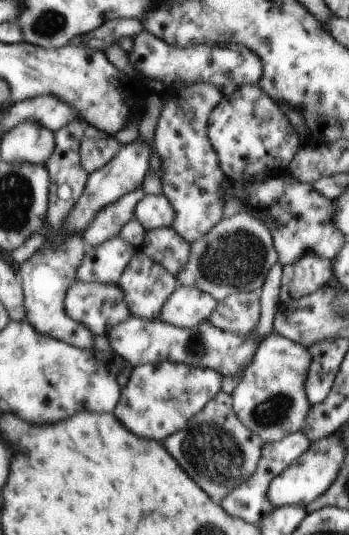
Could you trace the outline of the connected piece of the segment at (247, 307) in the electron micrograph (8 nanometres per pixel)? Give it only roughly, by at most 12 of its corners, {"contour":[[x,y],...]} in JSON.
{"contour":[[258,292],[218,302],[210,323],[248,335],[261,318]]}

